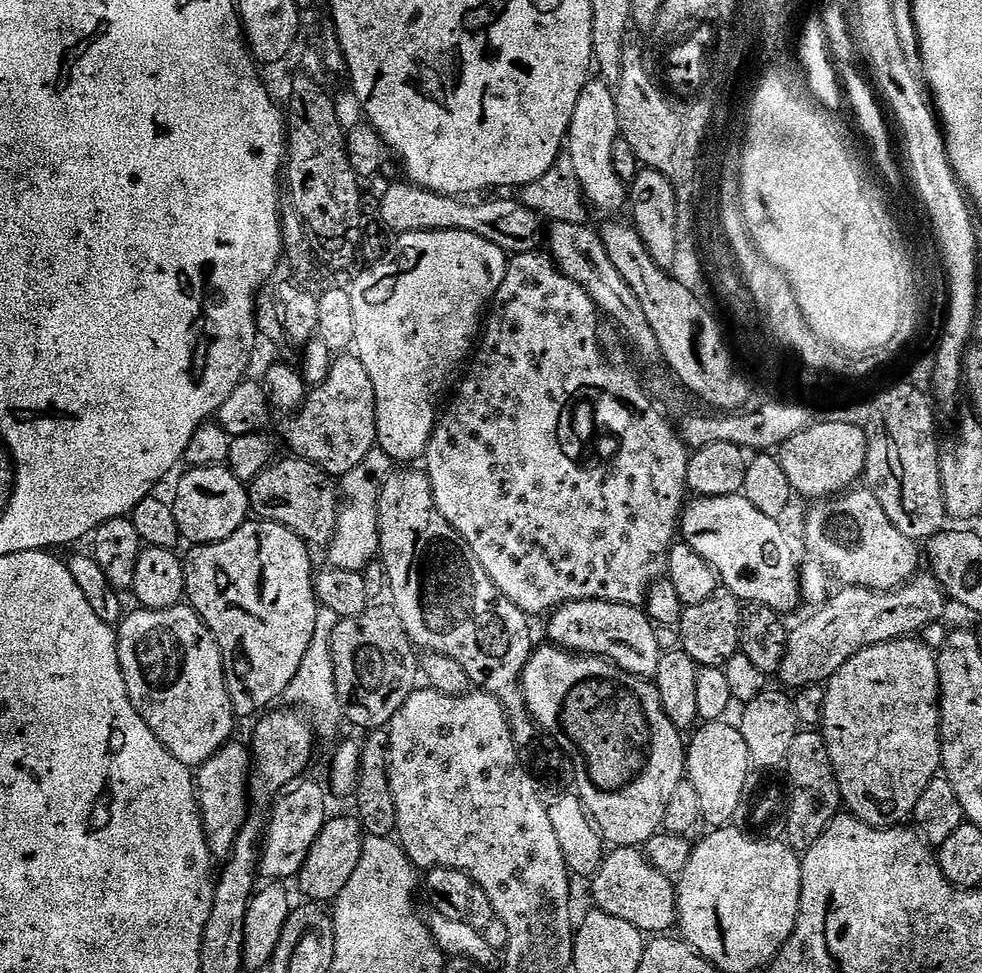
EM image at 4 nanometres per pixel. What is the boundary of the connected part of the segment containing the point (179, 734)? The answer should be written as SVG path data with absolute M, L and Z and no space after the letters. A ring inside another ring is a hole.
M190 606L135 611L136 612L130 613L129 616L127 613L127 615L121 619L118 625L118 635L116 637L116 649L120 655L120 669L124 675L126 690L130 694L130 702L134 706L134 710L136 710L140 717L146 722L146 726L160 739L162 746L164 746L174 758L178 758L178 762L182 762L190 769L195 769L197 766L206 763L219 748L223 748L225 744L229 743L229 741L233 739L232 731L236 728L236 716L232 713L232 700L228 697L228 688L224 682L225 653L222 651L216 637L213 636L210 629L207 628L204 621L201 620L199 614Z

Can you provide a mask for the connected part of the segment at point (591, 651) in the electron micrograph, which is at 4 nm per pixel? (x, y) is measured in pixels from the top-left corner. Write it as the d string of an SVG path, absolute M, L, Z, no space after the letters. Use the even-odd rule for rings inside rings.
M601 600L576 601L561 605L552 618L548 624L548 636L553 645L573 654L610 660L613 664L619 664L622 671L630 673L631 676L655 677L660 665L662 647L660 648L660 640L656 637L657 625L643 607L611 604Z

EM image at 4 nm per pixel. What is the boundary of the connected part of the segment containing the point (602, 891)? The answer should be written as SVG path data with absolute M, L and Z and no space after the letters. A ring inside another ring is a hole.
M616 846L605 855L604 861L596 875L591 877L592 896L596 899L595 907L601 912L610 914L614 918L622 918L622 922L630 922L645 934L668 934L677 927L678 913L676 911L677 885L669 877L662 875L650 863L649 857L636 846Z

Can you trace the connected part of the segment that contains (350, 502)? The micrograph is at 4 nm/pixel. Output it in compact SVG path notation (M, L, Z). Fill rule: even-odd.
M378 446L354 470L342 478L342 492L346 505L336 523L336 535L327 549L331 567L363 573L364 567L377 559L380 551L379 540L379 502L380 492L394 471L394 462Z

